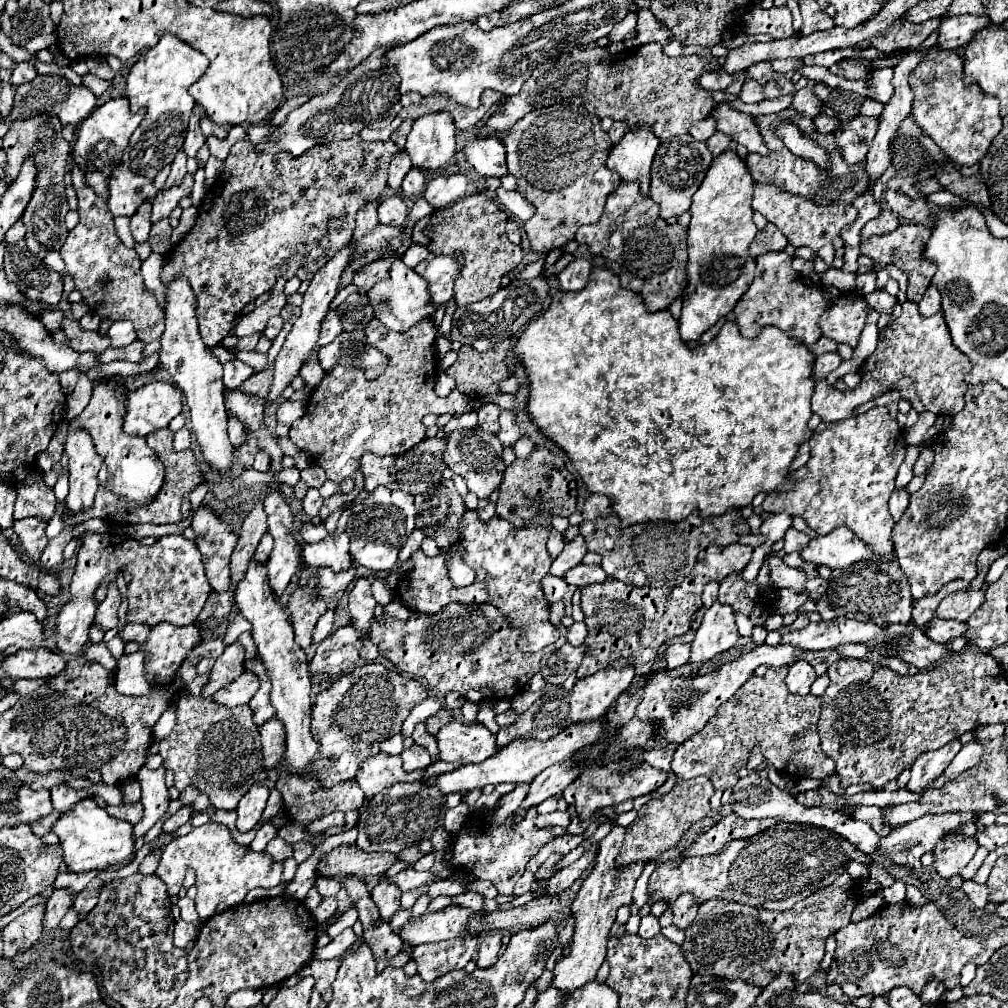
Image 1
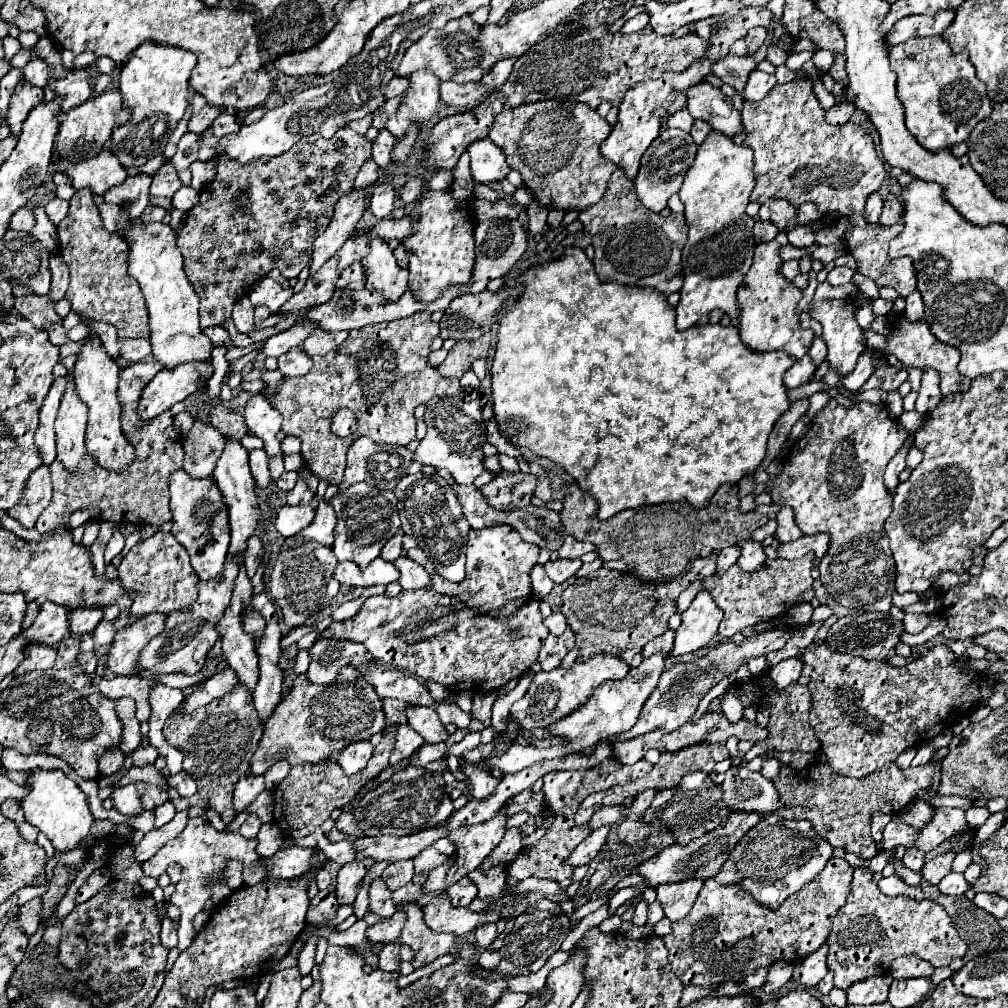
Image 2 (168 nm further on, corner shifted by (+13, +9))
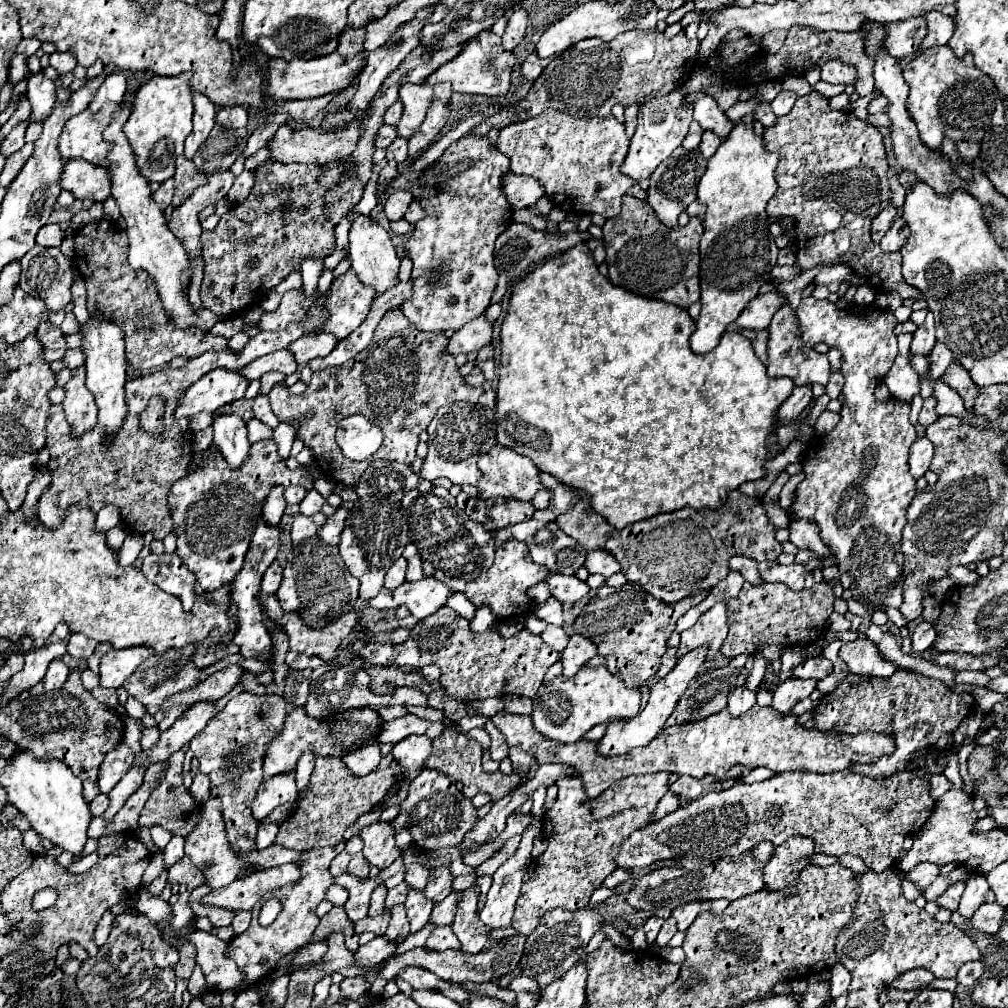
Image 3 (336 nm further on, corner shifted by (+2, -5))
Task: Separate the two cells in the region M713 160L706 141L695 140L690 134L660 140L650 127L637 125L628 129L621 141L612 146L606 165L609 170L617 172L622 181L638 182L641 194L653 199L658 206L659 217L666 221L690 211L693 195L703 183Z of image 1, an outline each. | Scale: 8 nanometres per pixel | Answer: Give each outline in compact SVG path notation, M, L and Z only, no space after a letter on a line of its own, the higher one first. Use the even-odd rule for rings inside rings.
M646 125L628 129L627 134L609 151L606 165L624 182L638 182L641 194L649 195L650 168L661 141Z
M690 134L661 141L650 168L648 197L658 206L659 217L662 220L669 220L673 216L679 217L684 212L690 211L693 195L703 183L713 160L714 156L707 149L706 141L695 140Z

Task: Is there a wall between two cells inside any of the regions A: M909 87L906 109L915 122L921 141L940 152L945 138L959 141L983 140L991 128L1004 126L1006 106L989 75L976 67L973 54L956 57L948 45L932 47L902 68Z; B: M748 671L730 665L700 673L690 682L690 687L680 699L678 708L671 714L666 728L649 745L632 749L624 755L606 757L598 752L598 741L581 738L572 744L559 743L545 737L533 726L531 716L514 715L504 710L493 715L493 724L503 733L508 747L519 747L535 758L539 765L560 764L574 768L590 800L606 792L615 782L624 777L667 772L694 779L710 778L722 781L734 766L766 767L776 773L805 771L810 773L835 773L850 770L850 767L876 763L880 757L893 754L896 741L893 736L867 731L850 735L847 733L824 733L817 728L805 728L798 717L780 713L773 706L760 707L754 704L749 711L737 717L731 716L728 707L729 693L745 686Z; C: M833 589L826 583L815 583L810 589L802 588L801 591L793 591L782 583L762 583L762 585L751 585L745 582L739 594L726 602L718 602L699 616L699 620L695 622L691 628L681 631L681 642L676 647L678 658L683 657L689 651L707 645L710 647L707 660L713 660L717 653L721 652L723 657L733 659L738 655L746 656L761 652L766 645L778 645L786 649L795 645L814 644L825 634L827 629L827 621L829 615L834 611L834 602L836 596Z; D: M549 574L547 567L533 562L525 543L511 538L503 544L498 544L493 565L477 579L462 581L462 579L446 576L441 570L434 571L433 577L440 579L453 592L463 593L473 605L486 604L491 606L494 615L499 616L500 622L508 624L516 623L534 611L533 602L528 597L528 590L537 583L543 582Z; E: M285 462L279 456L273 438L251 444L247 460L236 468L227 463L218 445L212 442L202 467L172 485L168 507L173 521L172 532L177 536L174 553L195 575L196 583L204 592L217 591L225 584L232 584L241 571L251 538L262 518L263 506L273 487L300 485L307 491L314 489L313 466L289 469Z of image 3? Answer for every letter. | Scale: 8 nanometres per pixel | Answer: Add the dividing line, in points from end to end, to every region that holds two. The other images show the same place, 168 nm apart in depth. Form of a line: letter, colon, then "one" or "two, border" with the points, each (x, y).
A: one
B: two, border (726, 708), (722, 708), (713, 714), (692, 722), (675, 723), (666, 727)
C: two, border (726, 602), (727, 633), (720, 645), (720, 651)
D: one
E: one

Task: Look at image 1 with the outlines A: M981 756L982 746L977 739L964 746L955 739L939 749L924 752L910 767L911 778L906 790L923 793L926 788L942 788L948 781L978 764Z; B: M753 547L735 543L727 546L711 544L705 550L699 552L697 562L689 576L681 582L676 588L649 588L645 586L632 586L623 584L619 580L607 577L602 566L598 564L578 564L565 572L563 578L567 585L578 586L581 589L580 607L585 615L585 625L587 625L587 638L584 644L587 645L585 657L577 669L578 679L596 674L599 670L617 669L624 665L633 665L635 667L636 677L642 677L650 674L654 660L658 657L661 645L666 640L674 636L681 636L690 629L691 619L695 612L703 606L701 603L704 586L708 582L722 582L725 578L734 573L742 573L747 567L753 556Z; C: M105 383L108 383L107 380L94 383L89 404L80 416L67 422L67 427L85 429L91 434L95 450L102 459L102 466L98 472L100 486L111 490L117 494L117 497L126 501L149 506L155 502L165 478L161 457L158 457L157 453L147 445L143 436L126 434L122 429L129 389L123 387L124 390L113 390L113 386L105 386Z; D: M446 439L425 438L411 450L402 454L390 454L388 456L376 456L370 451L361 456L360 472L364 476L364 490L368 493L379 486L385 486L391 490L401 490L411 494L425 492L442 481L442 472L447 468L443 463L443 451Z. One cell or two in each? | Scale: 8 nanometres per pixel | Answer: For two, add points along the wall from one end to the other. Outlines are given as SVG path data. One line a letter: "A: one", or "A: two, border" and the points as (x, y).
A: two, border (962, 746), (943, 772), (935, 777), (927, 787)
B: two, border (608, 577), (603, 581), (590, 583), (581, 589)
C: one
D: one

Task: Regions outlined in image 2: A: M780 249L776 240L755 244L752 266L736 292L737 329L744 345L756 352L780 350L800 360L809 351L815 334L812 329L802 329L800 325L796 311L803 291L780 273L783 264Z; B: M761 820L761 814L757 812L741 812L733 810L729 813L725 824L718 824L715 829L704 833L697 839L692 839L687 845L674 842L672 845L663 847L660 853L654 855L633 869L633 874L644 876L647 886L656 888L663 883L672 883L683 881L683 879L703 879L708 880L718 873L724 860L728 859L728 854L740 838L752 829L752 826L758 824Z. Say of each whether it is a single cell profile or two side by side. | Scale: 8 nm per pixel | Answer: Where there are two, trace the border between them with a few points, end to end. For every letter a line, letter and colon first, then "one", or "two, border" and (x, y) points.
A: one
B: one

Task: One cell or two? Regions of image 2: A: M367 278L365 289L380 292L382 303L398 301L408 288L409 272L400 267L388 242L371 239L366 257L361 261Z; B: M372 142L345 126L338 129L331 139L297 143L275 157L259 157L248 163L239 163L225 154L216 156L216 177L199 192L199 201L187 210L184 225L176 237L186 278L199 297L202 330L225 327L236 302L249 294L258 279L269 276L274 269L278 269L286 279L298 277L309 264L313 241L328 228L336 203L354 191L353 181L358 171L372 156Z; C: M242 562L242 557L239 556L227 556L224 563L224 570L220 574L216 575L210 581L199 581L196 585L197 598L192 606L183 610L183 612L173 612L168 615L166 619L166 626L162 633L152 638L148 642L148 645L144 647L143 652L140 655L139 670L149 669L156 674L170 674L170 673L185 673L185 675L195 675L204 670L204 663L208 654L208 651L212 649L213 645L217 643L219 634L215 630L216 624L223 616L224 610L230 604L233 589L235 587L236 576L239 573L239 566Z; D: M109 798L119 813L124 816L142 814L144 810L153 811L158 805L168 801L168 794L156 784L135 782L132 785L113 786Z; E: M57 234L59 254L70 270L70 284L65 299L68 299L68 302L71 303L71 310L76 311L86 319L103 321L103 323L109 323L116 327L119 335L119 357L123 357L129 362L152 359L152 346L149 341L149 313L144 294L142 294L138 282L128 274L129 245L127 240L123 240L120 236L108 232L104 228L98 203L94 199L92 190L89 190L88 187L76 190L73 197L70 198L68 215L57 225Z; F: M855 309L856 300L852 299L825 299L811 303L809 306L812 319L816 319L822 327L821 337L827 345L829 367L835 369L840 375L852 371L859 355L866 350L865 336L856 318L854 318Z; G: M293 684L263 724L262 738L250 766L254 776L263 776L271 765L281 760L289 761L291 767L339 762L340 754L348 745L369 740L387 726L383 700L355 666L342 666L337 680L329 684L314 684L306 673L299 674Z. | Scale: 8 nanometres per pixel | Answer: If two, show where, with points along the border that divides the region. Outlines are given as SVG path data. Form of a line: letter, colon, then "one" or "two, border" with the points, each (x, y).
A: one
B: one
C: one
D: two, border (134, 784), (140, 798), (140, 804), (145, 809)
E: two, border (119, 337), (134, 338), (148, 338)
F: one
G: one

